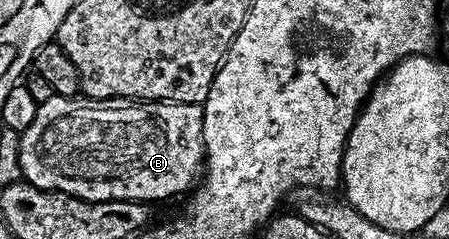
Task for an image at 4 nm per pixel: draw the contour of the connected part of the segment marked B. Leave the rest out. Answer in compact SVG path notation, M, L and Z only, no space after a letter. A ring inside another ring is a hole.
M55 93L49 100L39 103L33 124L19 136L20 172L26 181L42 190L60 190L90 202L125 200L148 204L174 194L186 195L194 182L196 185L205 166L200 103L139 100L134 104L88 104L79 101L78 97L66 98Z

